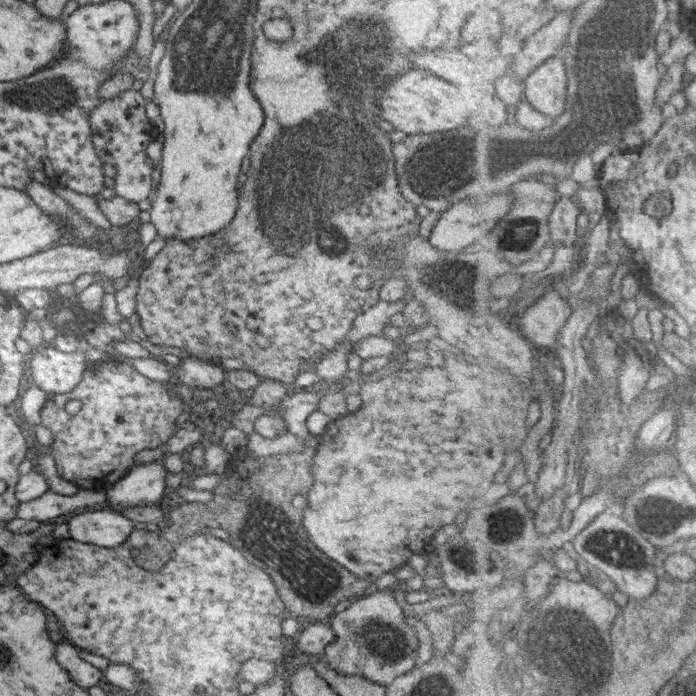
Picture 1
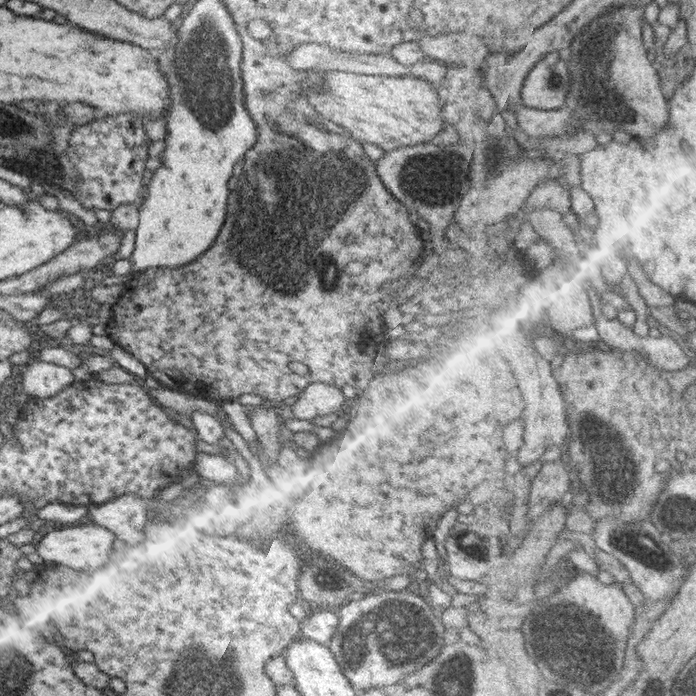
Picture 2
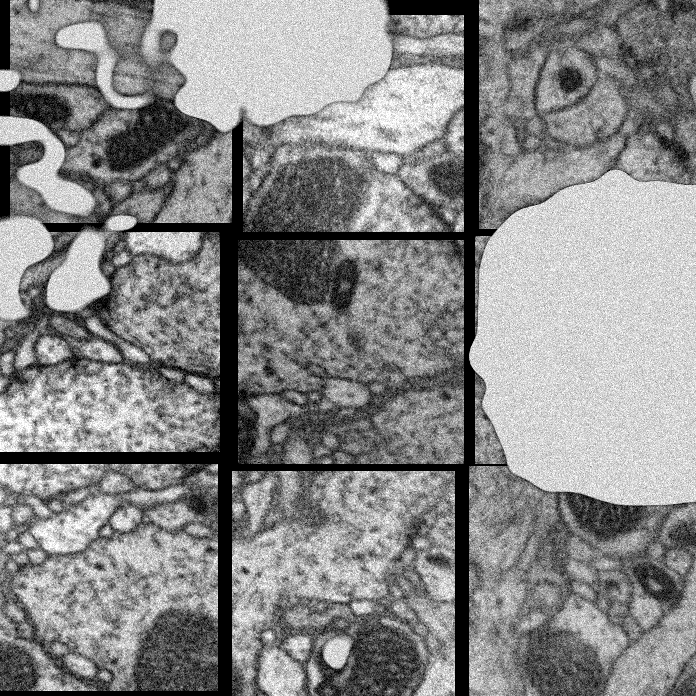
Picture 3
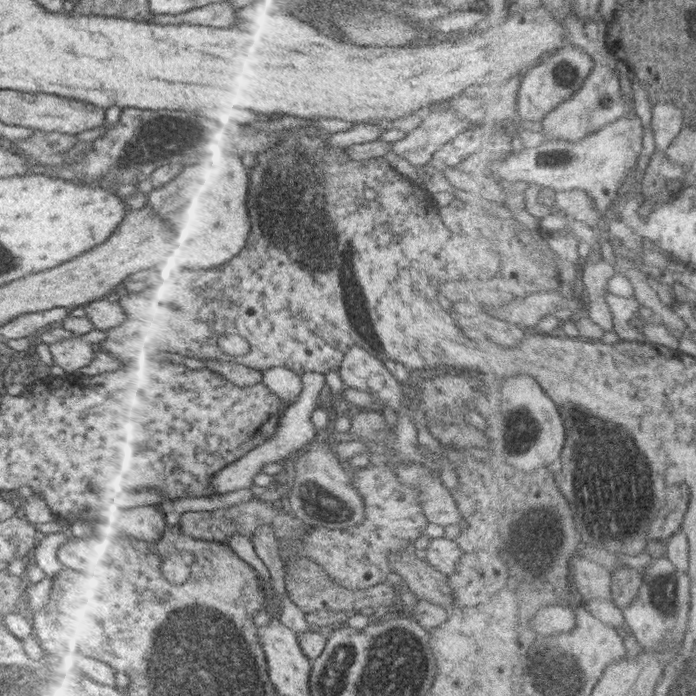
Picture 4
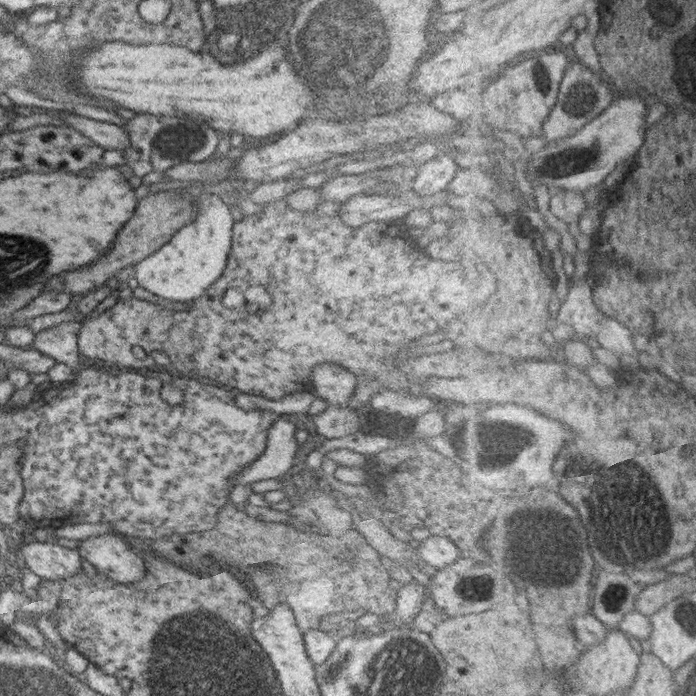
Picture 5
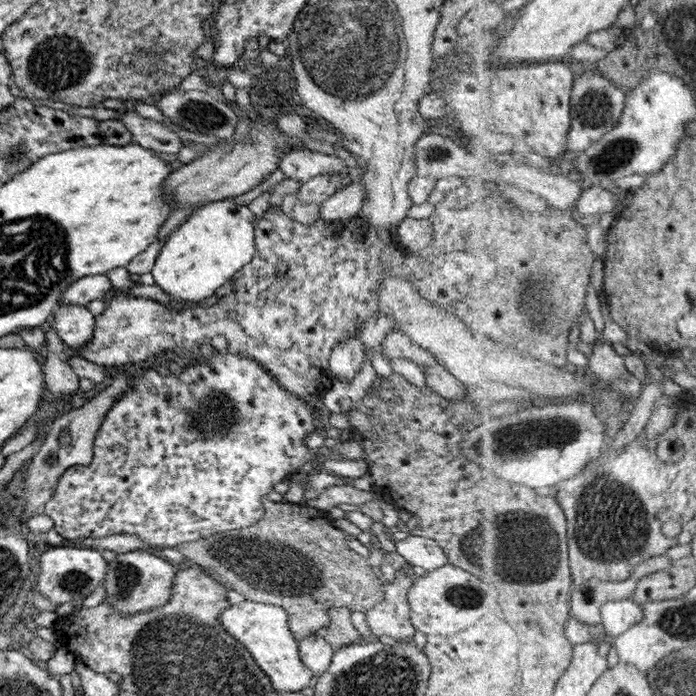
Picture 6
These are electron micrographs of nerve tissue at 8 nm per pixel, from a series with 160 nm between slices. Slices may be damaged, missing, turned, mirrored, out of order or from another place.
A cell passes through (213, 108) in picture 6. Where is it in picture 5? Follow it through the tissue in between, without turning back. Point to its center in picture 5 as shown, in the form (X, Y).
(155, 142)

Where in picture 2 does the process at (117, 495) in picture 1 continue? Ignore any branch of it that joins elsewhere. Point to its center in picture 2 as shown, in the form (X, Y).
(125, 516)

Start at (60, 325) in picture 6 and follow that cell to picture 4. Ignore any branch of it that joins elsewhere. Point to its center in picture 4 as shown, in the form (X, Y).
(70, 355)

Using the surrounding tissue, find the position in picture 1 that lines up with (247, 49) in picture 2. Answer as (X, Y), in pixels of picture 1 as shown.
(259, 35)

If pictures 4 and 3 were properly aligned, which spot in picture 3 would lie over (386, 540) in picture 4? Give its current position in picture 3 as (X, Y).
(366, 549)

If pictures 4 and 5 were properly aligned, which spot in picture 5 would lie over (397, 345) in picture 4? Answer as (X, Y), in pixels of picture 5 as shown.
(375, 378)

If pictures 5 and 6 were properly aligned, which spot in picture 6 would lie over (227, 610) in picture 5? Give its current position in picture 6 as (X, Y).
(217, 602)

